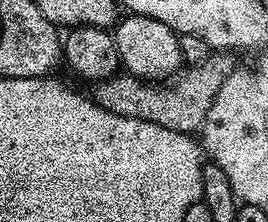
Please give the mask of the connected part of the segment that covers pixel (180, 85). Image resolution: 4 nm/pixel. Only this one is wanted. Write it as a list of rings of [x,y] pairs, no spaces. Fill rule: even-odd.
[[[208,55],[200,64],[184,67],[178,75],[166,82],[148,82],[130,74],[116,74],[108,80],[98,81],[96,88],[99,89],[93,92],[93,99],[113,114],[141,118],[174,132],[195,134],[202,129],[205,114],[209,114],[209,106],[213,106],[213,98],[217,98],[217,90],[221,90],[225,78],[236,71],[237,64],[227,56],[230,55]]]

